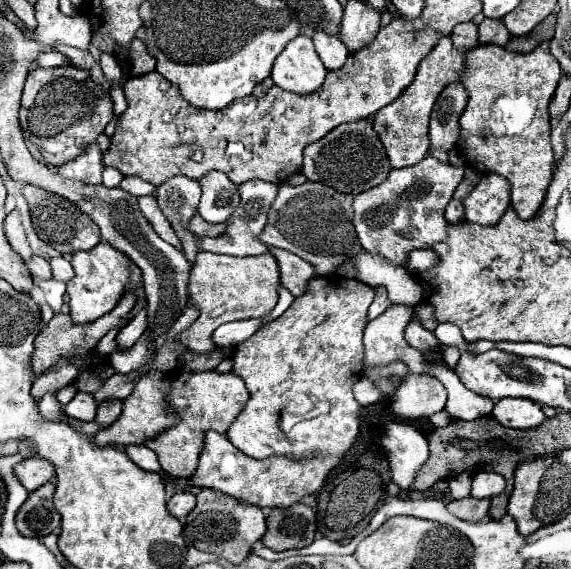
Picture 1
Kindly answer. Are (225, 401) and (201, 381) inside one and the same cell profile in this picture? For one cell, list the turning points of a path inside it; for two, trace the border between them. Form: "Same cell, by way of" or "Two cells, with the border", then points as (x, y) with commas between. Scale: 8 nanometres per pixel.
Same cell, by way of (224, 403)

